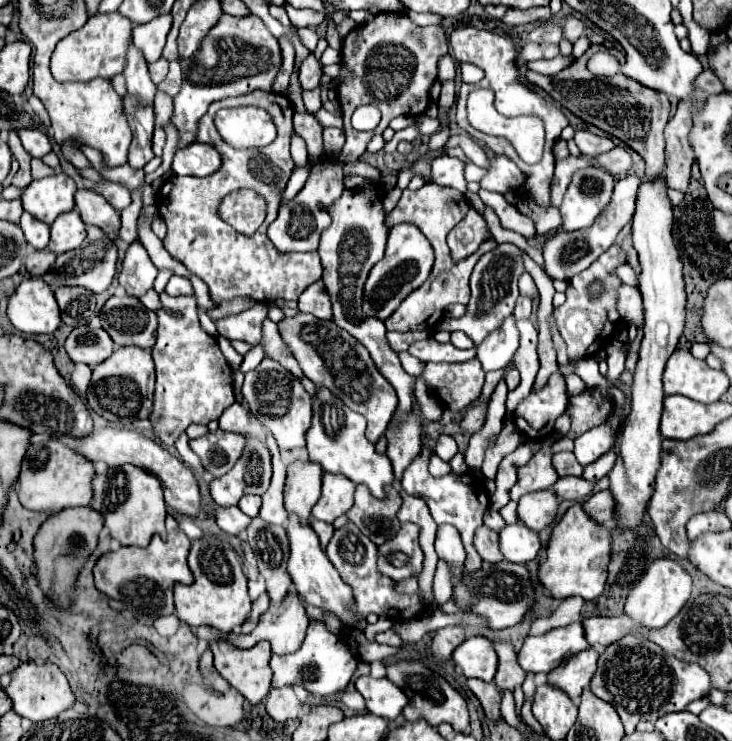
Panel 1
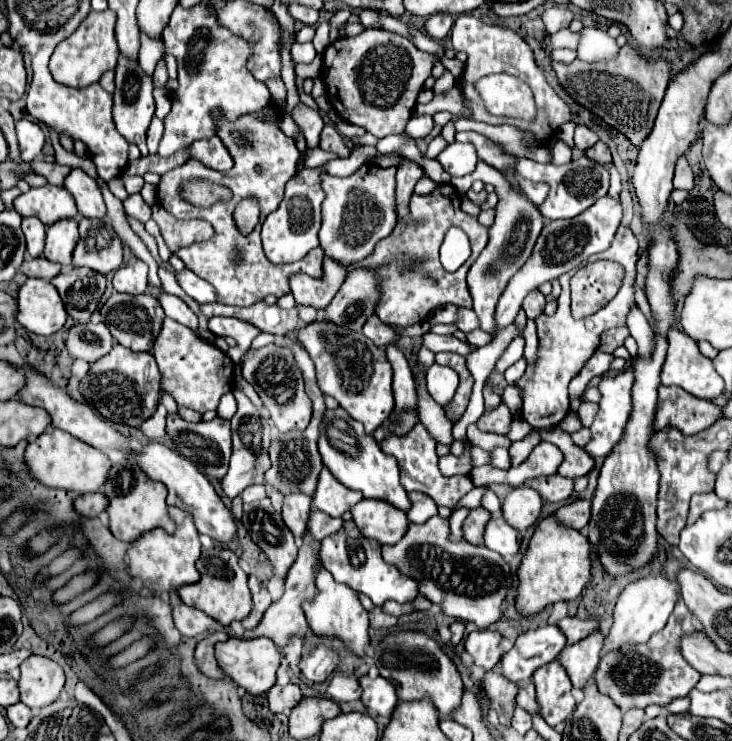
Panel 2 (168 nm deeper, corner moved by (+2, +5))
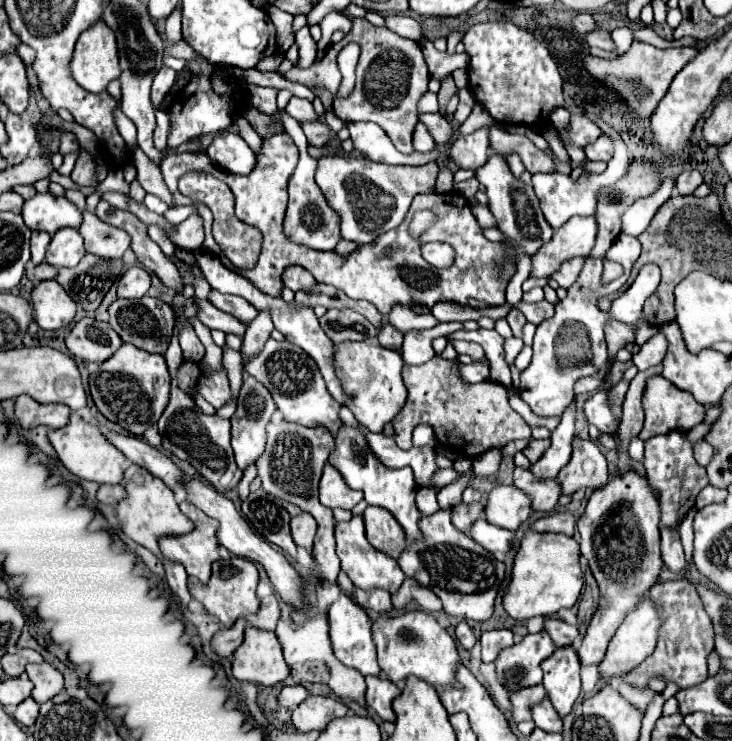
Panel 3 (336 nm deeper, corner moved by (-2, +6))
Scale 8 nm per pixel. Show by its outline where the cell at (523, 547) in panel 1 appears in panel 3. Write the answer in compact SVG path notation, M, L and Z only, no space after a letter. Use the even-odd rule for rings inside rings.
M484 518L476 520L476 524L470 530L470 536L492 554L506 554L514 542L514 532L494 526Z

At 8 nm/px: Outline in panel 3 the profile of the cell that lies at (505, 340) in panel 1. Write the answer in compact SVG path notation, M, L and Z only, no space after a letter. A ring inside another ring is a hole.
M574 216L532 256L530 278L550 278L566 260L588 258L598 234L596 216Z

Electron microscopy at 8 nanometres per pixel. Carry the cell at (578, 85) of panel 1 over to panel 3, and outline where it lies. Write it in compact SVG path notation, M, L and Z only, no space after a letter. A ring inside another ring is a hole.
M632 42L630 50L620 56L620 58L596 58L596 56L586 56L582 60L584 70L598 80L600 84L604 84L610 92L618 94L618 98L622 100L622 104L628 110L634 110L634 116L638 120L648 120L652 116L652 112L656 110L658 102L664 98L664 94L668 92L668 86L672 82L672 78L678 74L678 70L682 70L688 60L692 60L698 54L696 48L688 48L688 46L680 46L680 48L656 48L652 44L644 44L644 42Z

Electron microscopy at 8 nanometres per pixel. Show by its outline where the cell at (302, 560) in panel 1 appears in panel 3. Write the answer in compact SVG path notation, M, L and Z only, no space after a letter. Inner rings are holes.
M340 594L340 598L330 606L328 610L328 622L330 622L330 640L332 640L332 650L334 656L350 668L356 668L364 676L380 674L378 660L376 660L376 644L372 638L372 620L370 616L346 594Z

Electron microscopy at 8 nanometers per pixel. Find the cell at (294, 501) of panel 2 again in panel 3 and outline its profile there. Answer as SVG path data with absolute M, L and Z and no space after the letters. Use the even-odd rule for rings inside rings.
M300 512L290 520L292 536L298 546L304 546L308 552L312 550L314 544L314 534L316 534L316 520L308 512Z

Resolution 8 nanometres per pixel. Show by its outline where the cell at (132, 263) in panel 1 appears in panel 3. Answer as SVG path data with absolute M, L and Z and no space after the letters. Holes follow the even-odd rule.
M134 266L134 268L128 268L120 280L118 280L118 298L132 298L132 300L138 300L142 298L150 288L150 274L140 268L140 266Z

